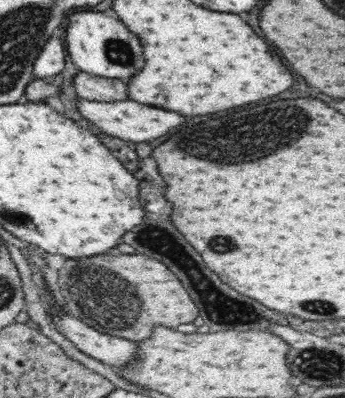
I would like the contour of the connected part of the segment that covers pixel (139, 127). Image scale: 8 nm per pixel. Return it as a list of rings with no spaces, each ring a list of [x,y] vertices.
[[[79,98],[76,103],[79,113],[84,117],[84,121],[89,121],[91,125],[99,127],[101,131],[105,131],[107,135],[125,139],[125,141],[151,141],[157,139],[165,133],[171,133],[173,129],[181,127],[185,123],[183,115],[177,113],[169,113],[165,109],[155,109],[155,107],[147,107],[138,101],[131,99],[125,101],[102,102],[102,101],[89,101]]]

